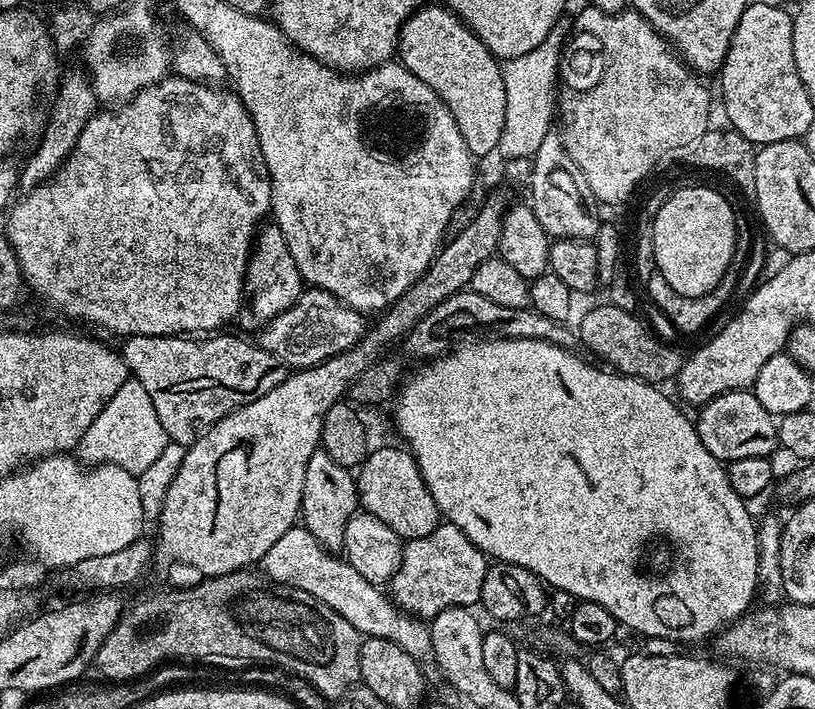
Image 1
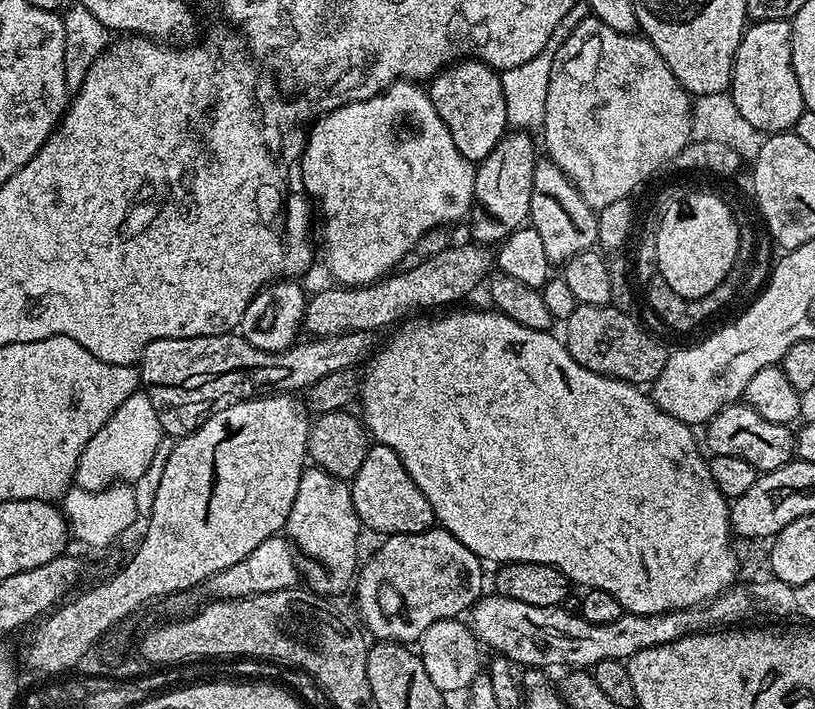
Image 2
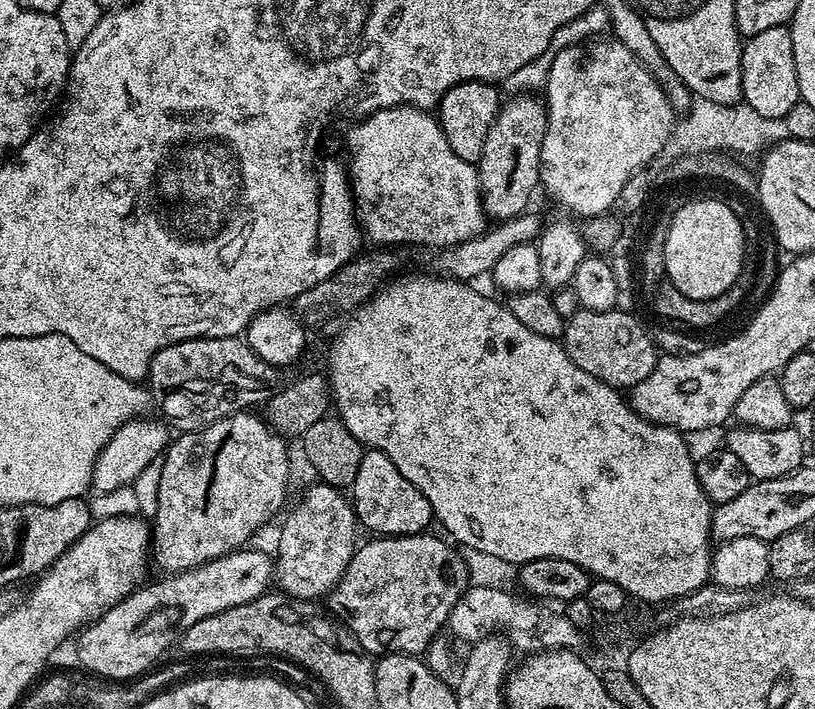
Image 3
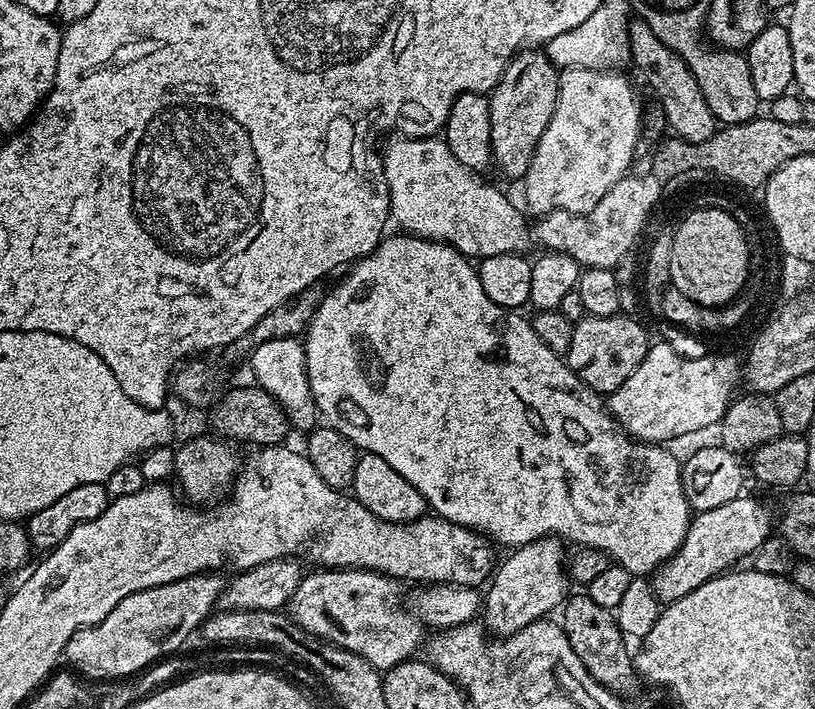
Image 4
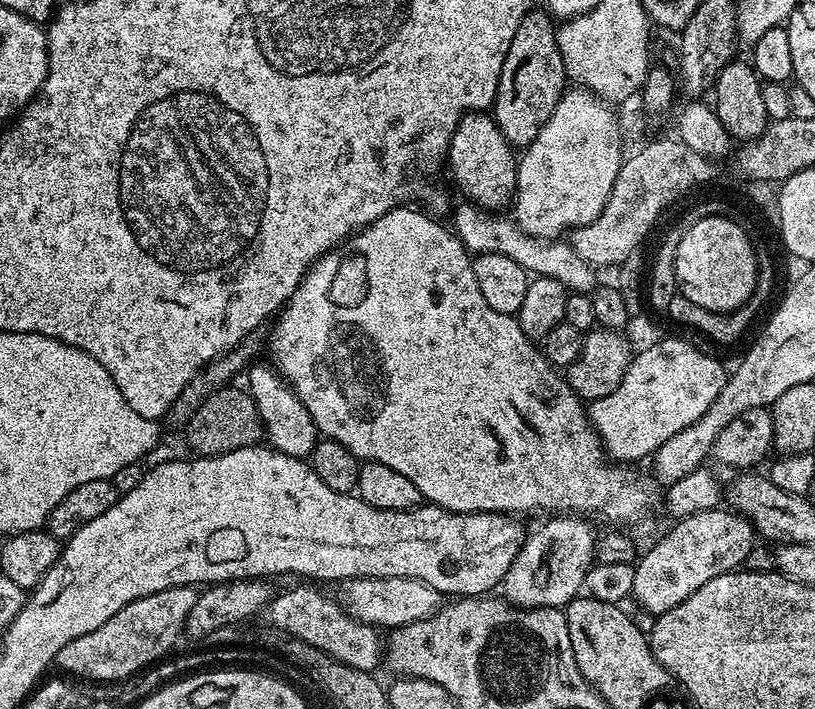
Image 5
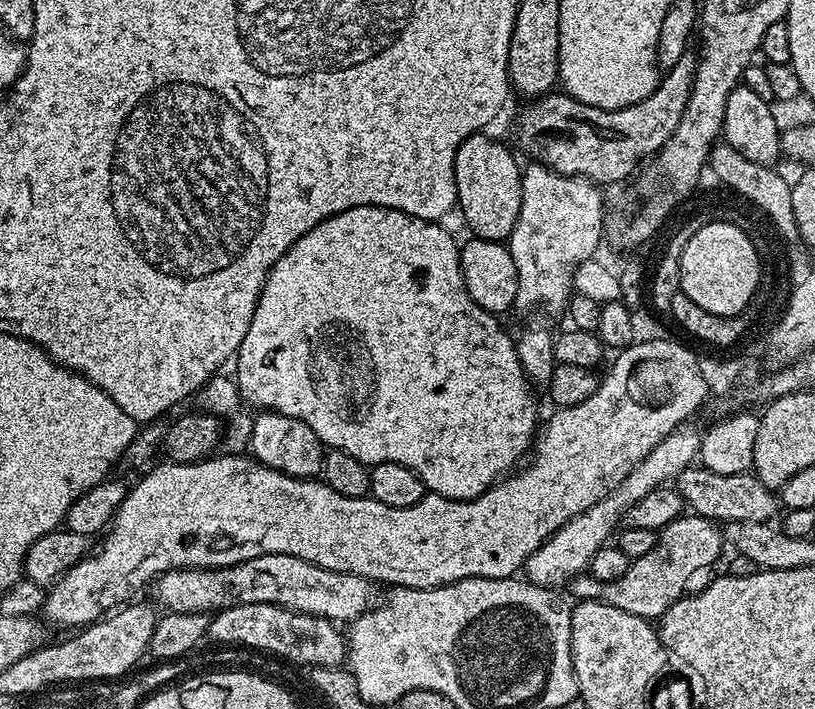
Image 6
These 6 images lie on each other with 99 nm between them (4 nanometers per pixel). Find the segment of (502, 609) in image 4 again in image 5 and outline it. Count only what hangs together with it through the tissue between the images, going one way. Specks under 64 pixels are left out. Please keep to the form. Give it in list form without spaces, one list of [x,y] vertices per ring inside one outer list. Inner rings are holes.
[[[556,514],[545,520],[548,521],[541,528],[536,528],[533,532],[531,529],[525,535],[524,545],[520,547],[514,562],[510,562],[510,568],[504,575],[503,599],[509,604],[515,604],[517,608],[563,609],[570,601],[581,595],[586,574],[594,563],[598,532],[592,529],[591,519],[581,518],[576,514]]]

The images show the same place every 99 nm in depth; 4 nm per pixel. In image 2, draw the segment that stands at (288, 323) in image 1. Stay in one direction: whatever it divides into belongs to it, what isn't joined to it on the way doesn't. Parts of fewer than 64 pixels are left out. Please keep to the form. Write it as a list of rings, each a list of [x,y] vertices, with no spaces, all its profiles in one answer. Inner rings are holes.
[[[453,243],[440,254],[408,271],[400,270],[387,278],[367,286],[331,286],[321,292],[311,293],[304,306],[305,333],[313,337],[343,336],[346,332],[372,334],[375,328],[384,328],[407,314],[411,308],[430,308],[434,304],[452,306],[455,300],[468,296],[494,268],[494,252],[487,244]]]

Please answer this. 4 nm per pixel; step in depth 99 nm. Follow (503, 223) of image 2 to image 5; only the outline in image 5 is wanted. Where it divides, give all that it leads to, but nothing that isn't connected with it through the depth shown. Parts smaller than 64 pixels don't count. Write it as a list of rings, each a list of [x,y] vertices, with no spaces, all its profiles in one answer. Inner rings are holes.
[[[547,11],[529,12],[518,26],[510,50],[506,50],[506,62],[502,62],[494,119],[500,133],[516,150],[527,148],[534,138],[538,138],[538,130],[542,130],[550,114],[554,114],[554,106],[558,106],[561,94],[566,91],[566,73],[556,41],[558,28],[552,23],[553,17]]]

